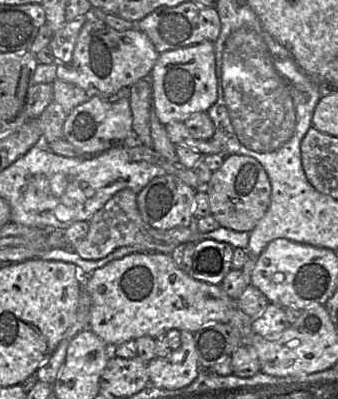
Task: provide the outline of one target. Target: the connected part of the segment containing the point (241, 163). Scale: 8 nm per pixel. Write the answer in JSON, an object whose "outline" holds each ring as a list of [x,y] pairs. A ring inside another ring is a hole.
{"outline":[[[228,154],[223,165],[212,173],[205,186],[211,215],[220,226],[234,231],[250,232],[265,215],[271,197],[271,184],[263,166],[253,157]]]}

